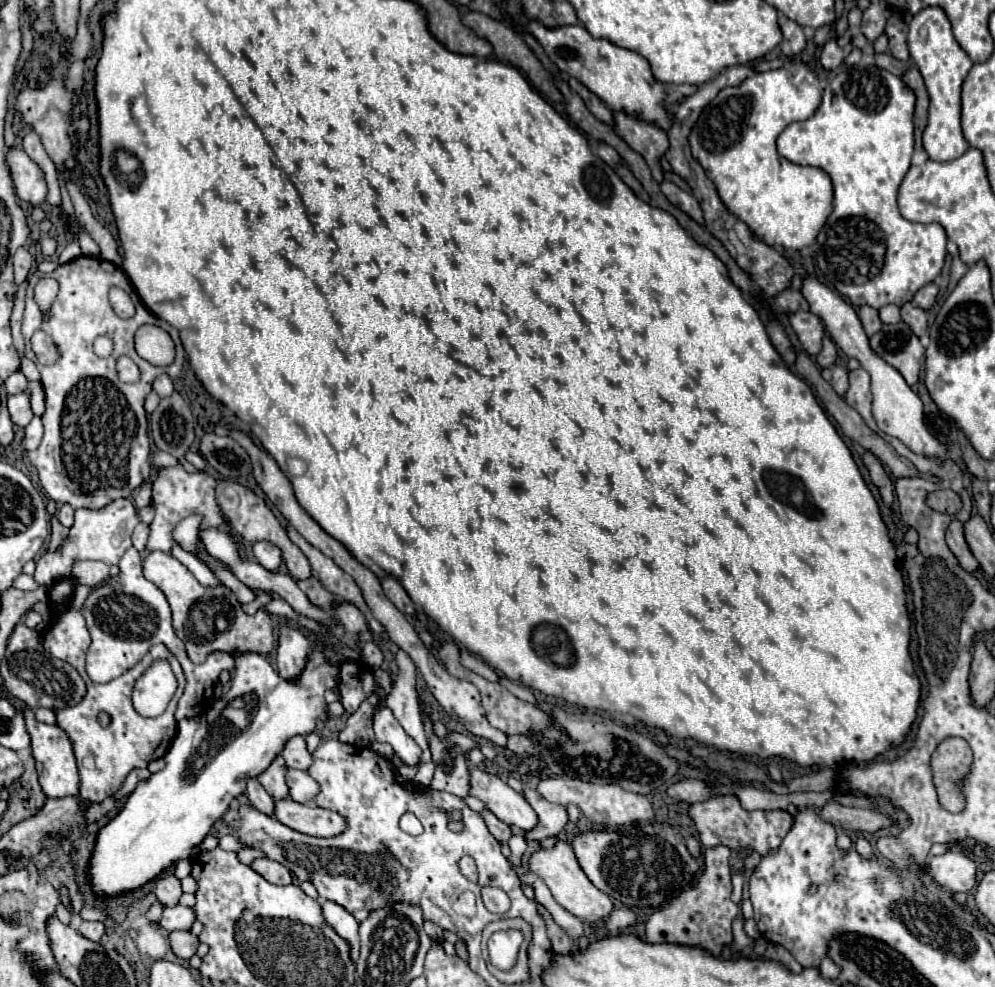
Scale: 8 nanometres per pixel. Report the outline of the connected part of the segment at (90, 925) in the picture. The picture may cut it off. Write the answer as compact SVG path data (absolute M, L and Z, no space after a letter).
M80 922L78 932L88 940L98 942L104 936L104 924L102 922Z

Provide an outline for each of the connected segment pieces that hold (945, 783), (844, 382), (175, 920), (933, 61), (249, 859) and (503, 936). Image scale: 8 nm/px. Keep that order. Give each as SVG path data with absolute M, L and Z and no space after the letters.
M946 738L932 756L936 790L940 804L950 812L964 808L964 796L956 782L962 780L970 766L970 748L964 738Z
M832 366L828 370L822 370L824 380L836 390L838 396L844 396L848 392L848 372L840 366Z
M174 906L174 908L164 908L160 926L166 932L174 932L174 930L190 930L192 922L194 922L194 912L192 908L184 908L184 906Z
M934 6L920 10L910 20L908 48L930 96L930 116L922 138L924 150L928 158L934 158L936 162L950 162L954 158L960 158L970 148L960 128L960 86L972 68L972 60L958 46L944 10Z
M246 846L246 848L242 848L242 850L238 850L236 854L238 854L238 860L240 860L240 862L244 862L244 864L248 864L248 866L250 866L256 858L264 856L260 850L254 850L254 848L248 848L248 846Z
M506 930L494 934L494 938L488 940L488 952L494 966L508 970L516 962L516 954L522 942L522 932L518 930Z

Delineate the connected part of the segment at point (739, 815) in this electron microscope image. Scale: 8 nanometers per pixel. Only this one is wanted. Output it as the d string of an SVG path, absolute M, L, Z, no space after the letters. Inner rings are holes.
M718 796L700 804L690 806L690 818L696 824L698 836L702 846L716 846L716 844L726 844L736 850L746 850L752 848L758 854L768 854L776 852L780 842L784 840L786 832L792 826L792 816L786 810L762 810L762 812L746 812L738 798L734 796Z

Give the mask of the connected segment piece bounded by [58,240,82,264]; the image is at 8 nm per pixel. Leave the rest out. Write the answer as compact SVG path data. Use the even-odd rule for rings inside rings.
M72 240L72 244L68 244L66 248L64 248L64 252L60 254L60 264L66 264L66 262L70 262L70 260L74 260L74 258L78 258L82 252L80 252L80 246L78 246L78 242L76 240Z

